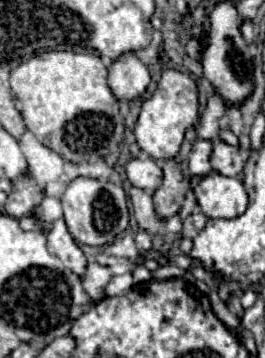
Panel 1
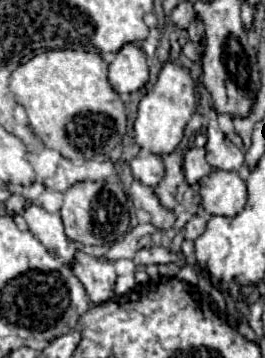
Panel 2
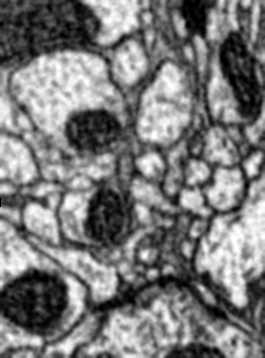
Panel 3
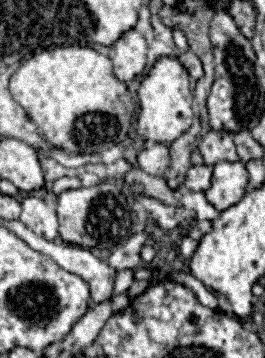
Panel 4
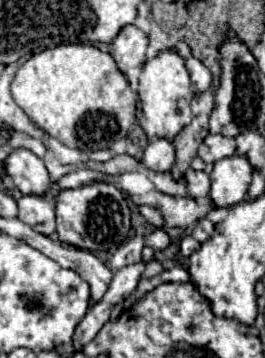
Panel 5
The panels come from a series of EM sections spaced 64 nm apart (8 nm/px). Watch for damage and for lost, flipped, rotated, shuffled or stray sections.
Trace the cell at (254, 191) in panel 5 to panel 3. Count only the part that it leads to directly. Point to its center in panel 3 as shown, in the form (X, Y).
(252, 165)

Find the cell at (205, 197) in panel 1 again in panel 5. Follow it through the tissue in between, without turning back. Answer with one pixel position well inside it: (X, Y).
(230, 178)

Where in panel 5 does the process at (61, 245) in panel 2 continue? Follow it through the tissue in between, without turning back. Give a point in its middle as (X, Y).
(34, 211)

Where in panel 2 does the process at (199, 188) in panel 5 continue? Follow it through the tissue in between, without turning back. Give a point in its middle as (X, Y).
(196, 168)

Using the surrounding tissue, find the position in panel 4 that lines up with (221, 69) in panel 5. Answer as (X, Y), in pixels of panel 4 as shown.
(221, 69)

